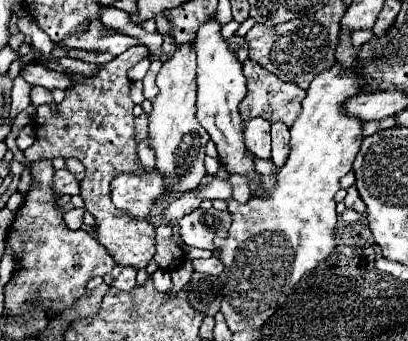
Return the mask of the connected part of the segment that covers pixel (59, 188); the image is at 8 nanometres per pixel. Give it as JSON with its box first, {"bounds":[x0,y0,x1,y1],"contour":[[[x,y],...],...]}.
{"bounds":[51,170,79,198],"contour":[[[57,170],[55,176],[53,176],[53,184],[51,184],[53,192],[55,192],[55,198],[63,196],[63,194],[79,194],[79,182],[75,180],[75,176],[69,172],[69,170]]]}

